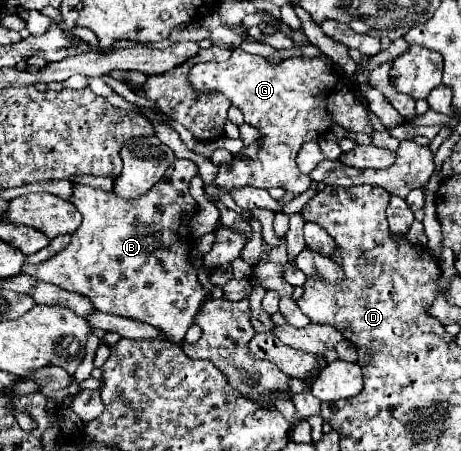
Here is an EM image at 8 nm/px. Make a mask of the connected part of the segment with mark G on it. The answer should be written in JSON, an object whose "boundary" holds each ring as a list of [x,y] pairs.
{"boundary":[[[233,50],[227,62],[205,62],[195,64],[189,72],[189,82],[199,92],[221,92],[233,106],[245,114],[245,124],[261,132],[261,140],[243,146],[233,154],[231,164],[219,166],[219,172],[211,184],[203,190],[213,202],[219,202],[219,190],[231,192],[233,188],[273,188],[279,186],[287,192],[305,192],[311,186],[311,178],[299,172],[295,156],[303,142],[315,140],[329,132],[333,124],[343,126],[351,132],[373,132],[369,122],[369,108],[363,104],[361,96],[355,94],[353,84],[347,76],[339,74],[325,58],[287,58],[281,66],[267,66],[262,56],[247,54],[243,50]]]}

